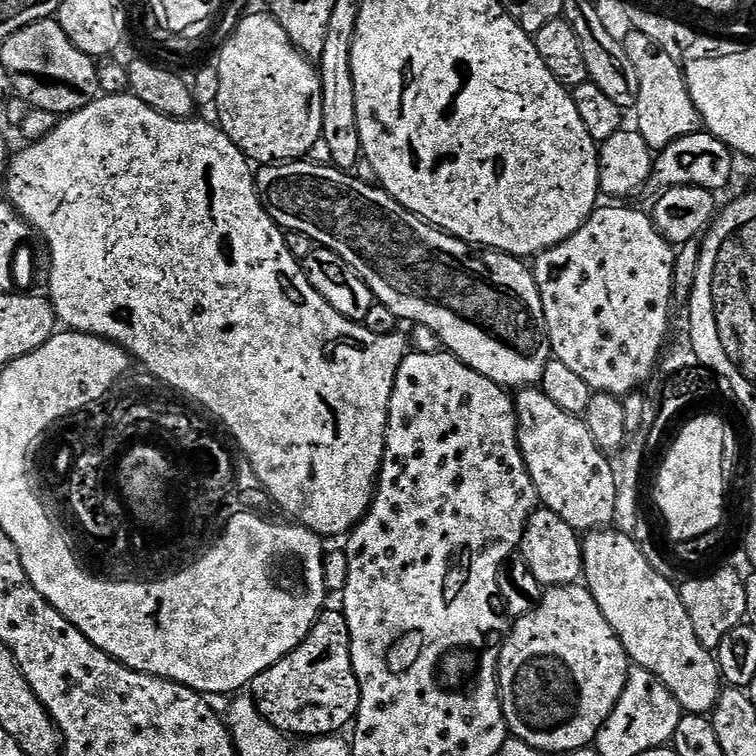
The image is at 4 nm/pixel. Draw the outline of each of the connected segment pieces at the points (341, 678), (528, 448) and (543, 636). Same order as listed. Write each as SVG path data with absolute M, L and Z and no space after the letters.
M325 610L316 620L316 625L306 634L306 638L286 658L274 662L270 670L258 674L250 685L250 695L256 709L264 715L269 724L273 724L279 732L300 738L319 738L343 733L343 728L353 723L360 705L360 687L354 674L354 666L350 658L350 630L343 611Z
M521 388L515 393L516 437L539 503L554 510L566 526L587 534L607 528L615 518L617 489L609 457L594 442L583 419L546 398L543 388Z
M583 583L548 588L540 604L530 614L519 617L509 627L500 647L500 705L509 733L541 754L576 752L595 741L600 727L610 718L626 686L630 661L610 622L598 610L598 602Z

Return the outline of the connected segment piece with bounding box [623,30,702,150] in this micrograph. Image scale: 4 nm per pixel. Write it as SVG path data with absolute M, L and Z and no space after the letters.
M635 30L625 38L623 45L626 58L634 62L634 71L638 73L638 102L634 109L635 131L640 132L642 138L646 138L653 150L670 146L670 142L686 138L686 134L701 131L700 115L690 98L681 61L670 58L670 54L666 54L666 50L662 50L658 42L654 42L654 38Z

